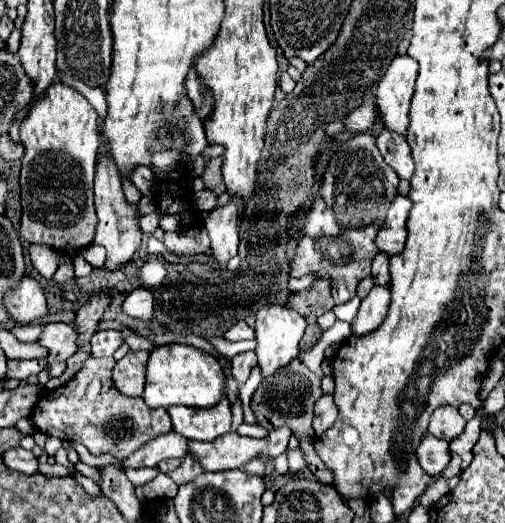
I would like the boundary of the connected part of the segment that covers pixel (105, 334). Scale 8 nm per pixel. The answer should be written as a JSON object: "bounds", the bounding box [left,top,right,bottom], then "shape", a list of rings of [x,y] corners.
{"bounds":[91,330,124,358],"shape":[[[121,330],[96,331],[91,339],[91,355],[97,358],[113,356],[117,347],[124,342]]]}

